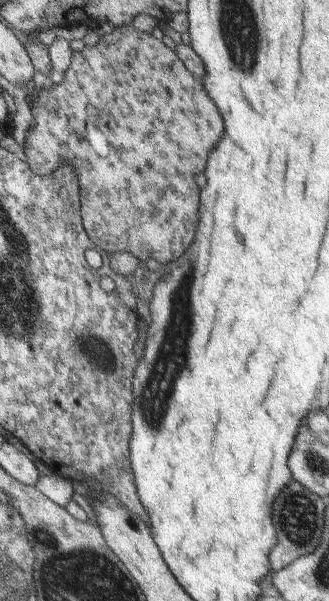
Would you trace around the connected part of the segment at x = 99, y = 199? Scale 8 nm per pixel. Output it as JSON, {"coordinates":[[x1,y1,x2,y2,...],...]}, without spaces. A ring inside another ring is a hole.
{"coordinates":[[132,25,114,27,96,44,84,45,81,52,71,53,62,82,37,89,34,100,32,126,25,140,27,163,41,177,52,175,63,165,73,170,79,187,82,225,95,249,108,255,128,253,141,263,154,258,164,265,178,258,194,238,198,212,194,176,204,170,206,154,222,134,222,120,204,94,202,84,190,76,176,53,150,33,138,31]]}

